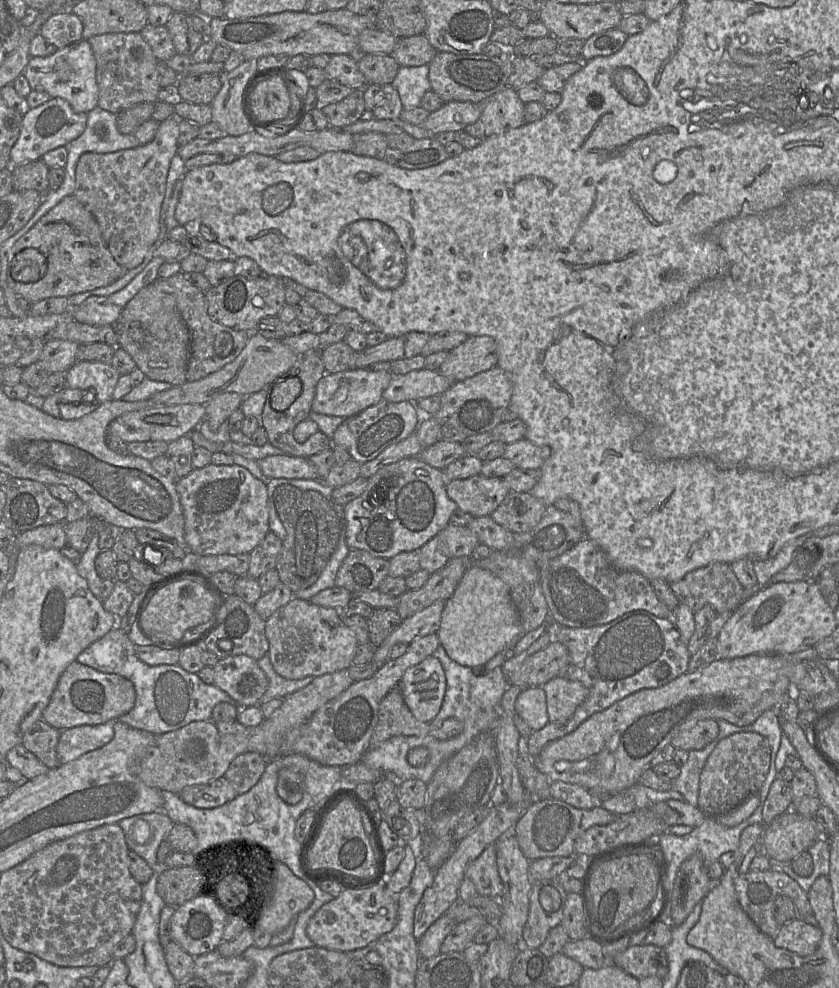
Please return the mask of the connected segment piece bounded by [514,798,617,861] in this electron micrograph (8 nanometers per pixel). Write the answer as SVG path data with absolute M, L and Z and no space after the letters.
M555 798L530 801L529 806L516 822L514 829L519 848L530 861L546 857L571 857L578 835L596 825L607 825L616 819L616 814L602 806L579 809Z

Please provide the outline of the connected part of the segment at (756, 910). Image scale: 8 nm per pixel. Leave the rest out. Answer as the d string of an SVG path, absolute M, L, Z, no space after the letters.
M771 868L767 871L750 870L745 874L739 874L738 878L735 880L735 890L743 910L757 928L772 940L777 936L780 927L774 915L775 899L777 896L788 896L794 903L799 916L807 916L813 913L808 898L808 892L805 892L795 880L781 869Z

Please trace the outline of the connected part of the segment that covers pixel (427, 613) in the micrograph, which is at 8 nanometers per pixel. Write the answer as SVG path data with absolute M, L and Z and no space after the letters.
M436 600L430 606L403 619L401 624L376 648L373 662L378 668L389 660L391 648L397 643L409 644L413 639L437 633L446 600Z

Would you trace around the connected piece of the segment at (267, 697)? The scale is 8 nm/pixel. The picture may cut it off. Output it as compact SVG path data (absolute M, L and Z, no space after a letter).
M268 652L257 663L268 679L268 688L255 706L259 706L275 698L283 699L285 696L306 687L315 678L307 676L299 680L289 680L281 677L273 669Z

